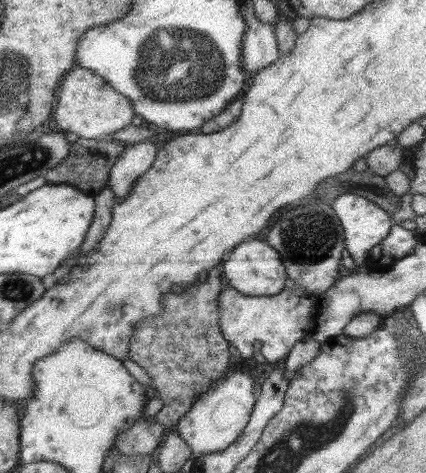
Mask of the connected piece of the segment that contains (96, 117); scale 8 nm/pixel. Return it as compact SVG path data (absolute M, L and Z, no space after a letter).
M76 65L63 76L61 84L58 106L53 108L53 114L58 126L66 132L74 132L84 139L100 139L128 126L134 118L135 111L128 97L89 68Z

